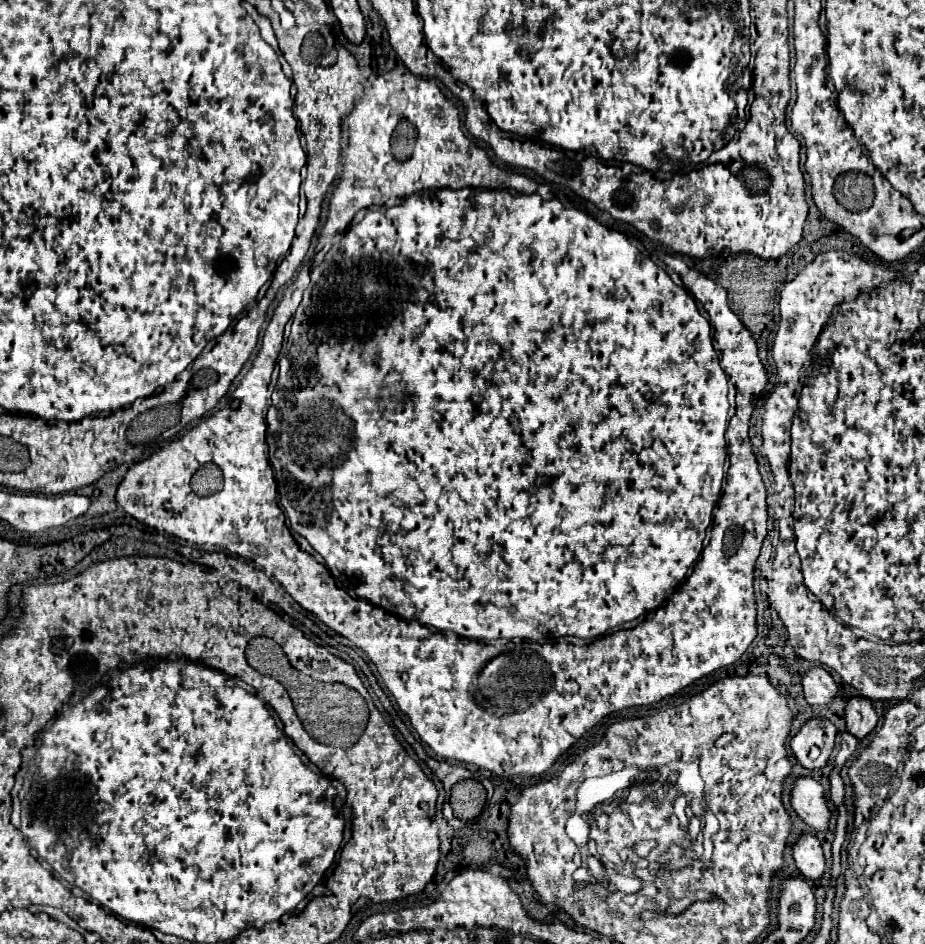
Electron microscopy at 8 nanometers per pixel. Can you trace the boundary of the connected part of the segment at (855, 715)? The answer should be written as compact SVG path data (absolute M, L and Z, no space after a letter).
M864 698L848 700L844 718L846 718L846 732L852 734L856 740L866 738L878 722L878 716L874 712L872 702L864 700Z

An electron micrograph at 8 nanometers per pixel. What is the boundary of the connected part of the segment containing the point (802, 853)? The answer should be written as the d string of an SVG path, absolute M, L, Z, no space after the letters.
M802 834L800 840L796 842L796 846L792 848L792 854L794 854L798 870L802 872L802 876L806 880L822 878L822 874L826 870L826 862L824 862L822 846L814 834Z

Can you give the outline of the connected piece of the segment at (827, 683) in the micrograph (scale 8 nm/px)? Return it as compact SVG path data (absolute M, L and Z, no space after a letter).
M824 668L810 670L802 678L802 686L804 686L804 698L810 706L826 706L838 694L838 684Z

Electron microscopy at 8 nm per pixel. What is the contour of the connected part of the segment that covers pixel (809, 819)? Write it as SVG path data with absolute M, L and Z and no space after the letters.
M798 778L792 790L792 808L796 814L814 830L826 832L828 822L830 822L830 806L824 794L824 788L808 778Z

